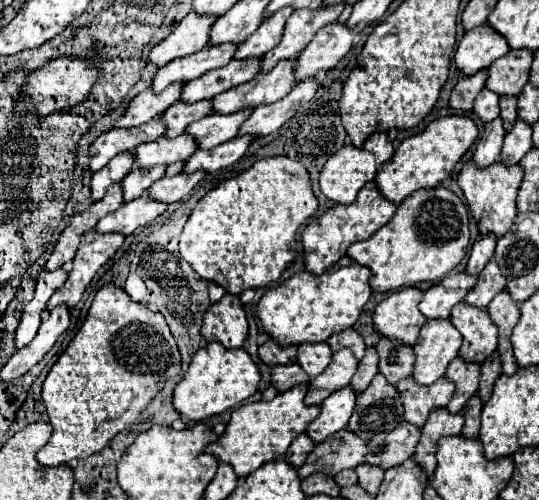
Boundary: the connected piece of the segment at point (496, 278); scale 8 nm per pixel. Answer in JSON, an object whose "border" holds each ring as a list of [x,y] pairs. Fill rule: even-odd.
{"border":[[[491,259],[485,269],[481,271],[481,275],[477,277],[477,285],[465,295],[465,303],[467,305],[473,305],[473,307],[479,307],[479,309],[485,309],[489,305],[489,301],[501,293],[505,289],[505,277],[501,275],[497,263]]]}

